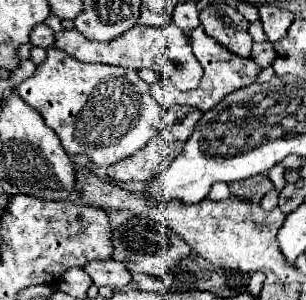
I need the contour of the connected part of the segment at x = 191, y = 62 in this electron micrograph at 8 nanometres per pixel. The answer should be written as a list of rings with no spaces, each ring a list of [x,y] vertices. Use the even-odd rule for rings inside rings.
[[[170,22],[168,26],[162,26],[162,28],[142,28],[136,24],[134,28],[130,28],[128,32],[124,32],[122,36],[118,36],[116,40],[110,40],[110,42],[92,42],[92,40],[84,38],[78,30],[70,30],[70,32],[62,30],[56,34],[54,46],[86,64],[110,64],[110,66],[130,68],[130,70],[152,68],[152,70],[156,70],[156,74],[160,78],[170,78],[172,84],[176,88],[180,88],[182,92],[196,90],[200,84],[200,78],[204,74],[200,62],[192,54],[188,36],[174,22]]]

